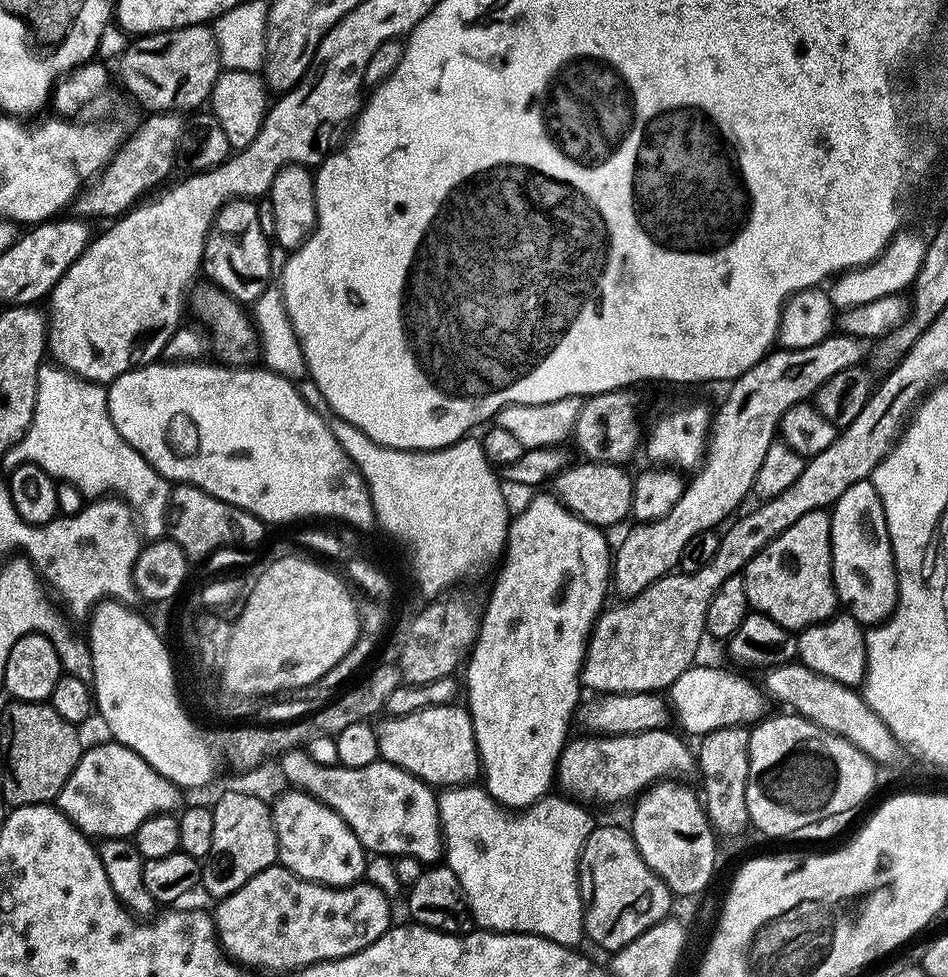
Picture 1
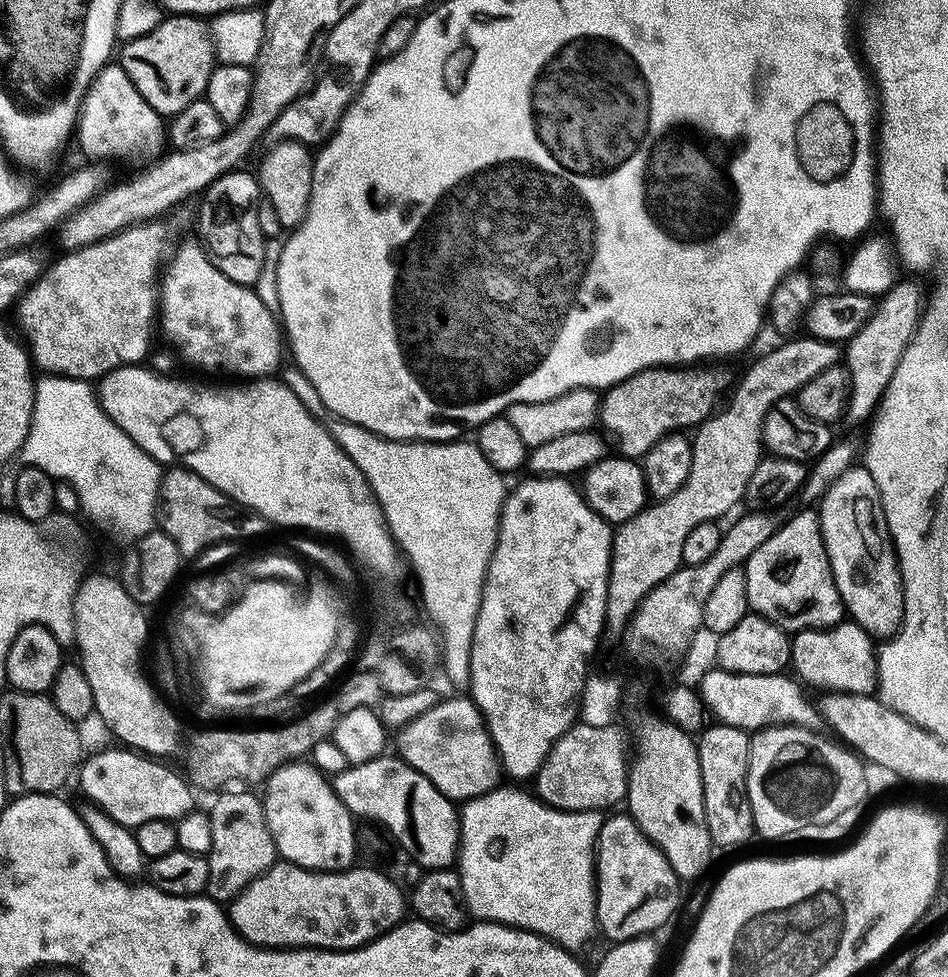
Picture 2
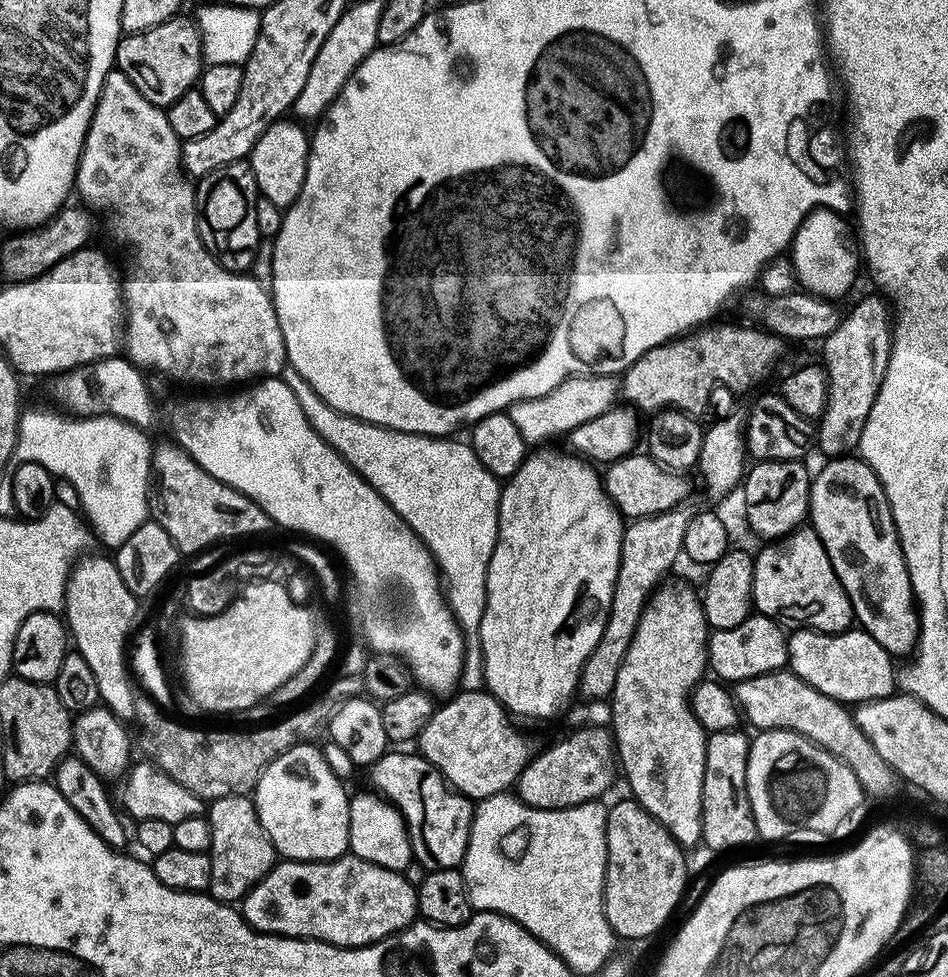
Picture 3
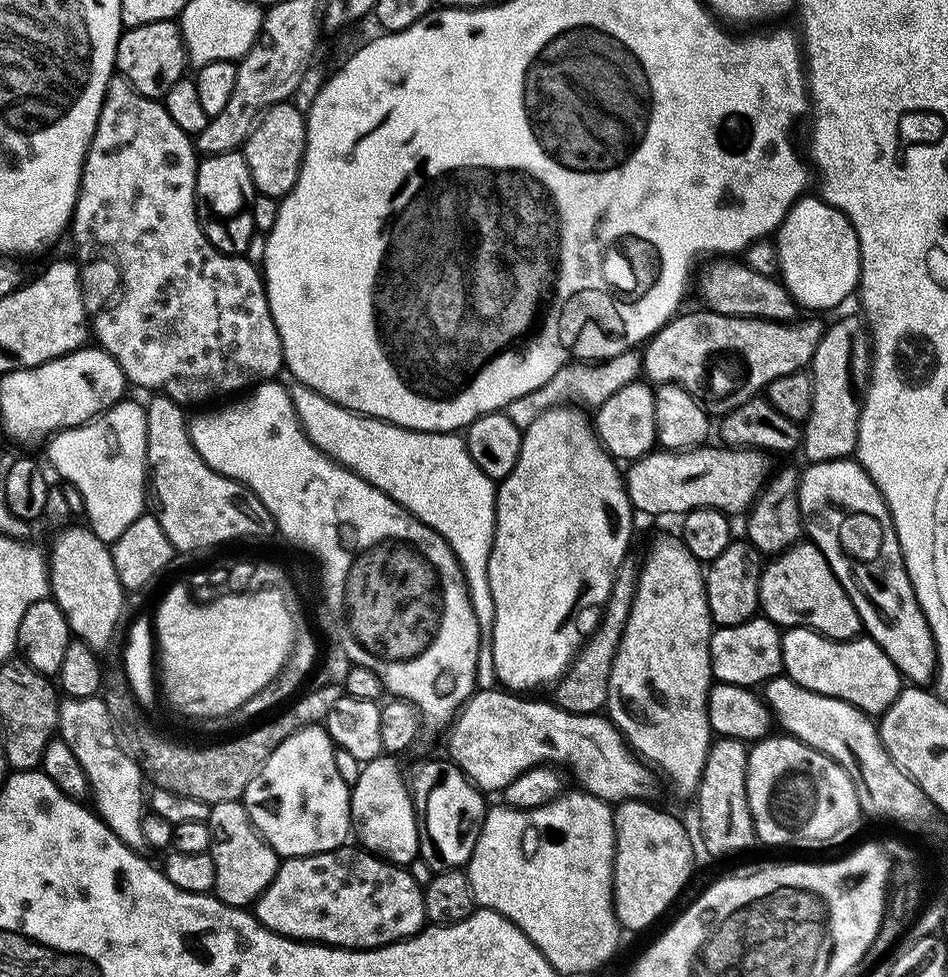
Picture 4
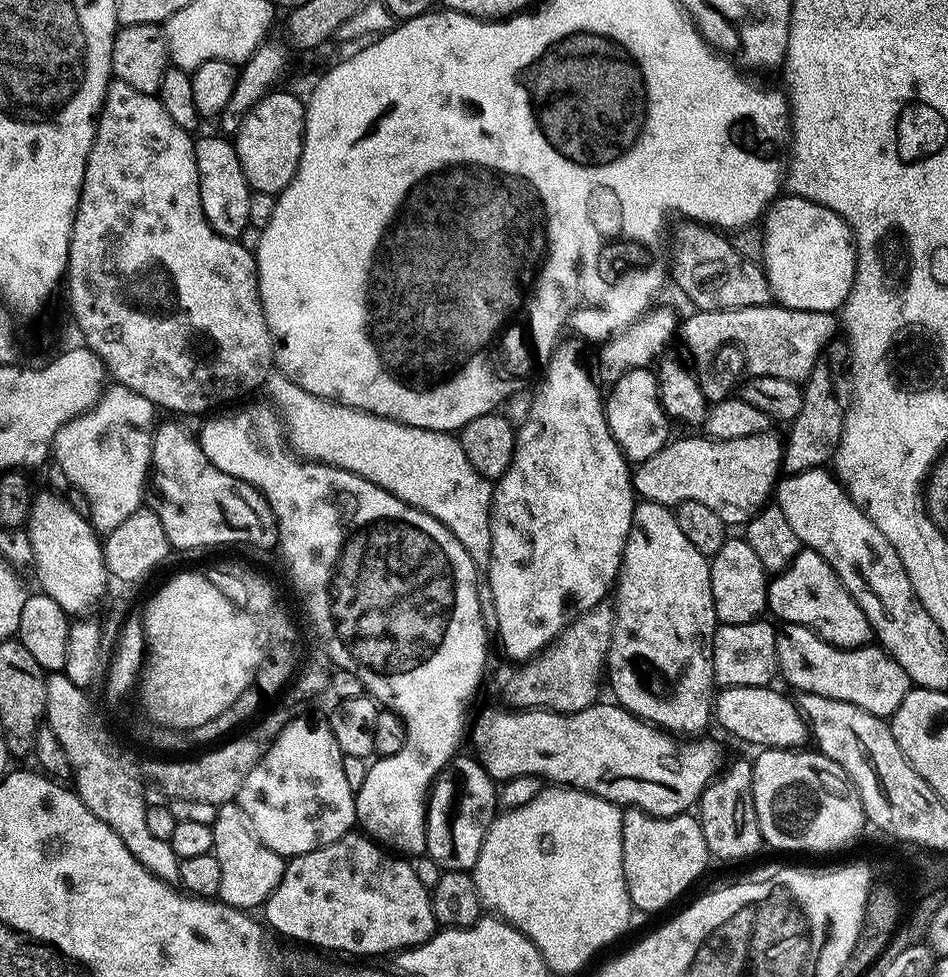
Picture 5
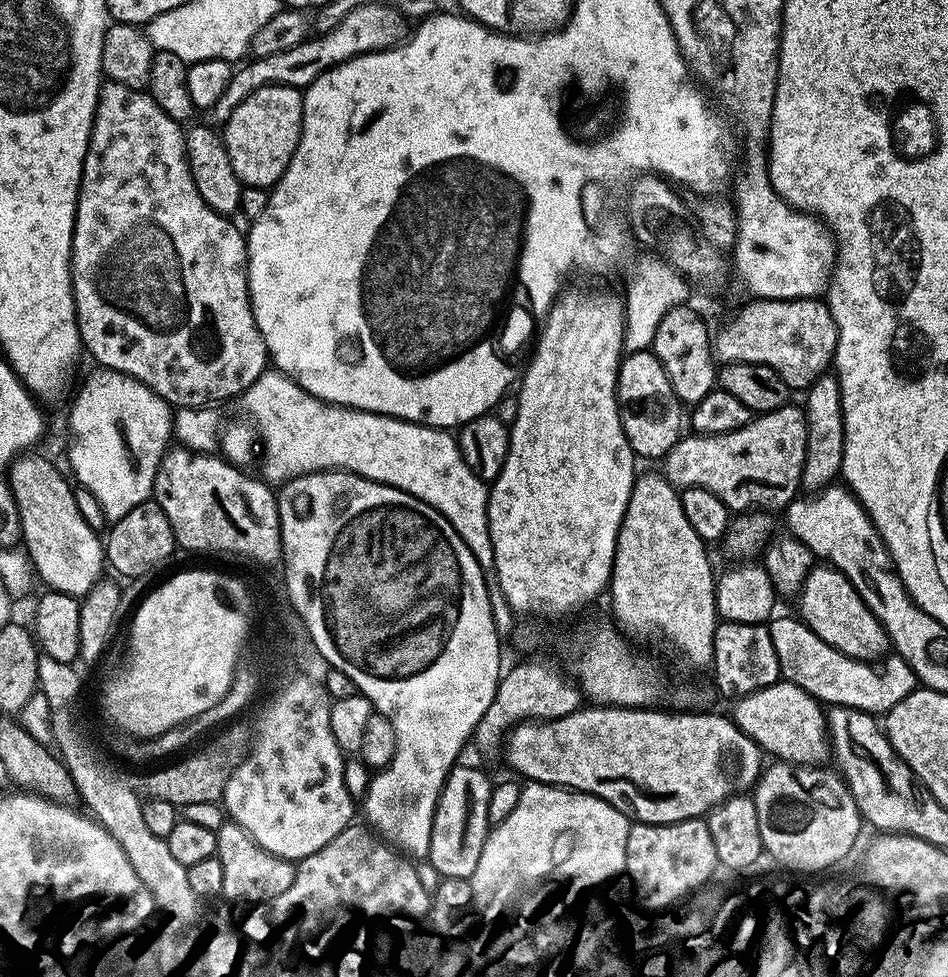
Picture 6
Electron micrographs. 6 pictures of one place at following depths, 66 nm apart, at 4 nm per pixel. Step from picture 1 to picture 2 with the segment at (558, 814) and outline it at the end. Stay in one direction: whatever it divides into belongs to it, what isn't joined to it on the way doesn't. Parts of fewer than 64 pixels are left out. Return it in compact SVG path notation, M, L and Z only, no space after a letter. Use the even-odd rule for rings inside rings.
M501 786L495 792L487 792L476 800L467 801L460 814L460 855L458 857L458 871L462 878L462 886L466 894L468 911L477 921L489 924L507 924L510 928L519 928L522 932L535 932L536 935L559 944L561 948L573 954L580 951L598 936L596 922L596 843L600 838L600 831L605 817L599 812L563 812L546 805L535 795L527 796L516 788Z

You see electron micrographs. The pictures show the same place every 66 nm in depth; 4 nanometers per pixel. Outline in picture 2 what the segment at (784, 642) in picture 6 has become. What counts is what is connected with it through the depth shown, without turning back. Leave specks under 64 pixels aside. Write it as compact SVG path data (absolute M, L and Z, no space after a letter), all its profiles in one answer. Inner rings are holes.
M845 622L831 630L799 632L793 637L793 669L797 677L826 692L873 695L879 687L879 655L868 632L851 622Z

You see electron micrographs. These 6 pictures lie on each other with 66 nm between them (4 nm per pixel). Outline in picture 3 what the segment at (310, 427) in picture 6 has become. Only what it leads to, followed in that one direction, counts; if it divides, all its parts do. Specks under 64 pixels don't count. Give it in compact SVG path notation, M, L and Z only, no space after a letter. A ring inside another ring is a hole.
M288 370L282 379L286 386L290 386L290 390L294 390L294 398L298 398L316 433L402 517L406 526L410 526L410 530L414 530L414 534L418 534L418 538L422 538L424 545L432 552L436 567L440 569L448 605L452 607L452 613L456 615L460 629L464 632L464 677L460 680L460 688L466 692L485 691L486 658L482 650L480 631L488 605L490 562L494 558L500 533L501 481L492 476L490 470L476 457L475 450L467 443L455 444L455 439L452 438L395 432L377 424L355 420L322 402L314 386L310 386L310 382L302 378L302 374Z

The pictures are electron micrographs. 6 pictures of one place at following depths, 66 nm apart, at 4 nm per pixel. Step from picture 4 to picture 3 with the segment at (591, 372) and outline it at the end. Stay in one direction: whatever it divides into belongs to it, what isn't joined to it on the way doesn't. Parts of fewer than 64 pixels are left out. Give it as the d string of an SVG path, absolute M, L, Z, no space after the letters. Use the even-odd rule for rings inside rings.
M578 375L540 399L523 400L522 403L512 405L508 415L526 442L538 446L541 445L538 443L554 437L555 434L569 435L578 426L584 426L608 413L617 405L621 392L622 384L616 376Z

